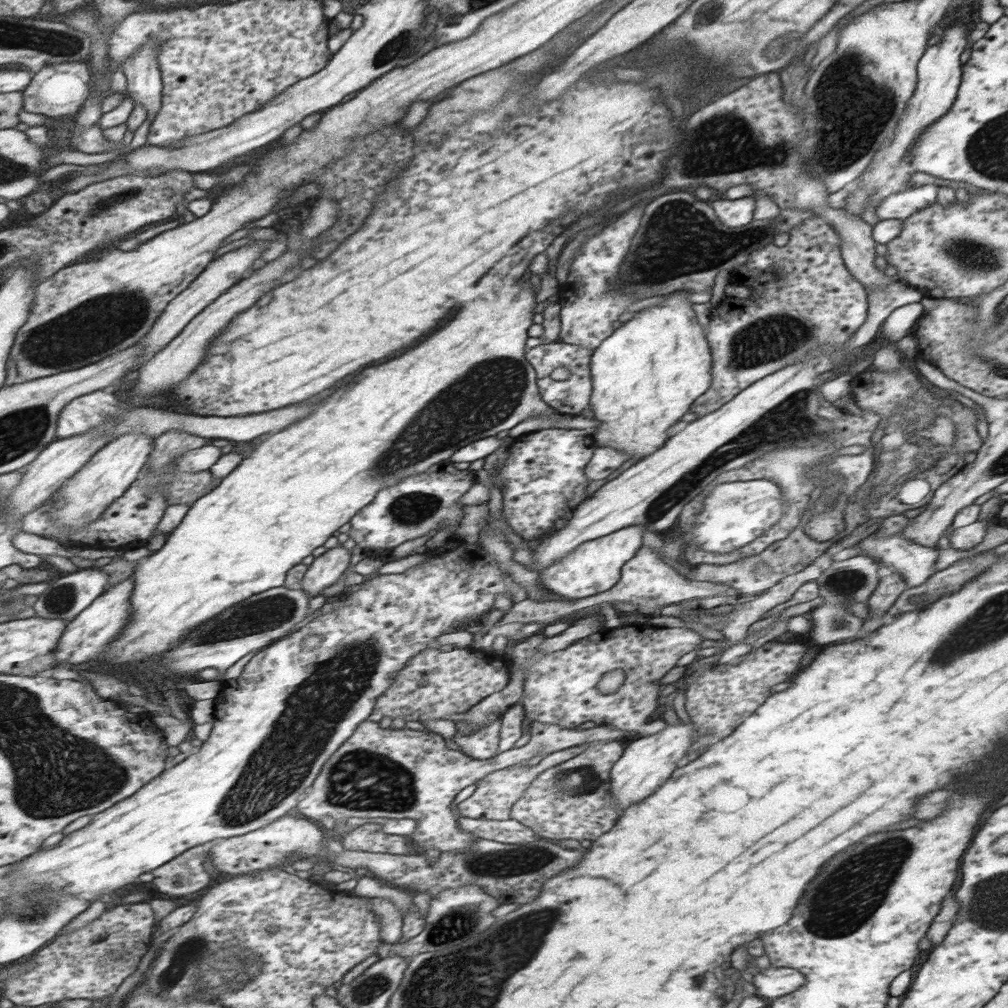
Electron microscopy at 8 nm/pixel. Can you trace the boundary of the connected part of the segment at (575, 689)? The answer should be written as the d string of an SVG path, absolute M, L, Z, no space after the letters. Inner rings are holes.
M627 626L591 634L565 650L533 660L537 654L533 650L541 640L543 636L531 636L521 644L514 644L509 654L513 663L527 664L520 696L523 719L530 723L557 724L561 728L571 729L591 720L597 725L612 724L617 730L630 734L649 721L659 705L659 694L663 690L659 679L675 666L683 654L697 648L701 636L691 629L678 627ZM615 669L625 671L621 686L611 694L601 694L597 690L597 681L601 675Z

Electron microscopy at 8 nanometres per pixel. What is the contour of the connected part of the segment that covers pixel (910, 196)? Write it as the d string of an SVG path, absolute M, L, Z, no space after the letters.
M931 184L911 187L891 194L875 206L875 215L879 221L887 219L904 220L907 216L921 211L921 208L936 202L937 190L939 187Z

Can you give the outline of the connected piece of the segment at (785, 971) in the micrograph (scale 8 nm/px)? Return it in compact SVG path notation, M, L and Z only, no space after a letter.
M773 967L759 970L753 978L753 986L755 986L756 997L764 997L766 999L775 999L789 995L790 992L801 987L801 983L805 982L801 972L797 972L794 968Z

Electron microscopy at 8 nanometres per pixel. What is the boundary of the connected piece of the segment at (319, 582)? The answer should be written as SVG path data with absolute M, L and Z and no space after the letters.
M338 544L313 560L301 588L311 597L321 596L319 594L323 590L337 584L343 578L345 570L352 566L351 551Z

